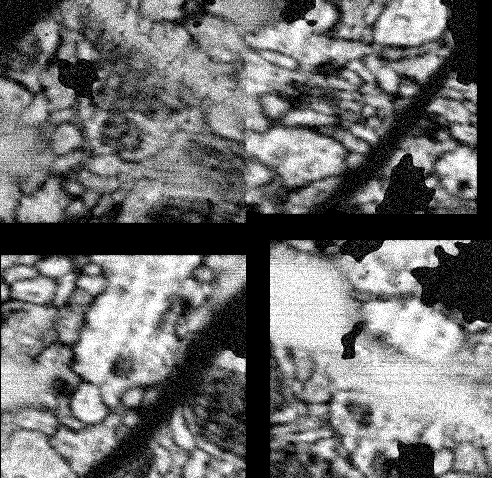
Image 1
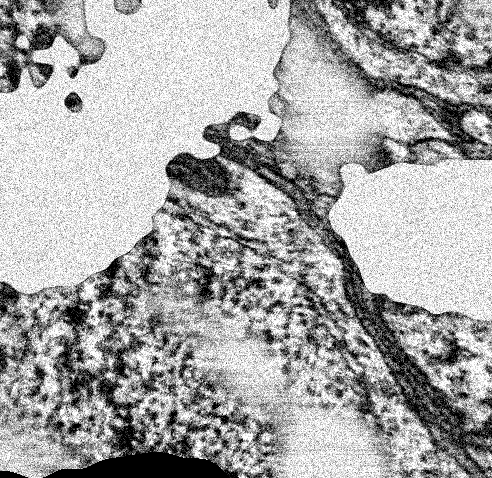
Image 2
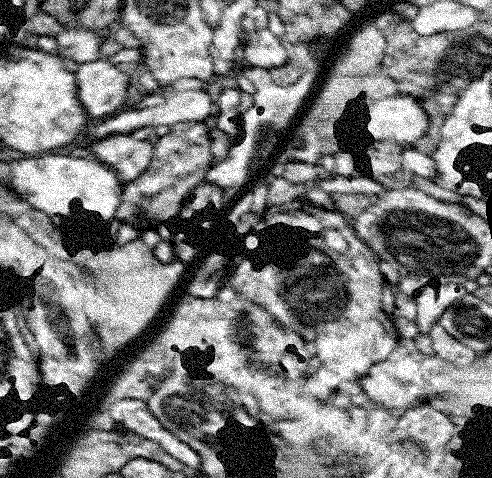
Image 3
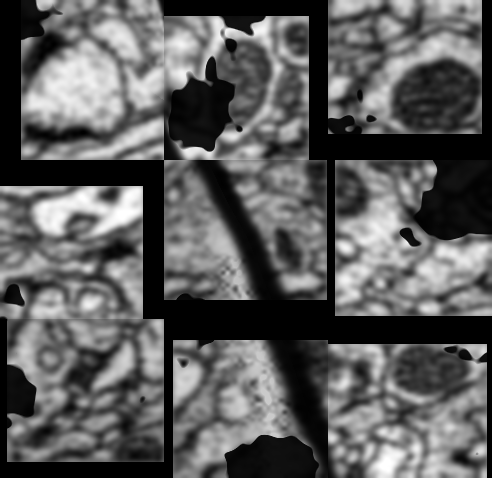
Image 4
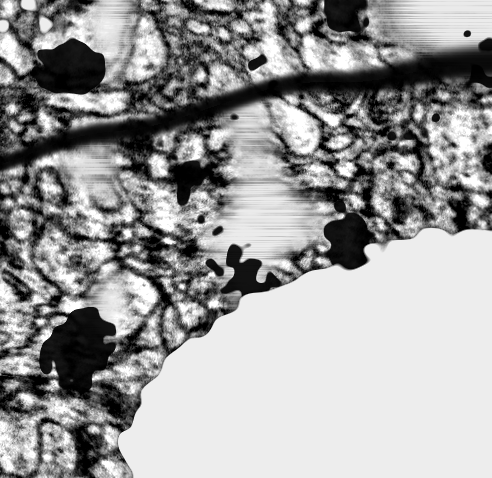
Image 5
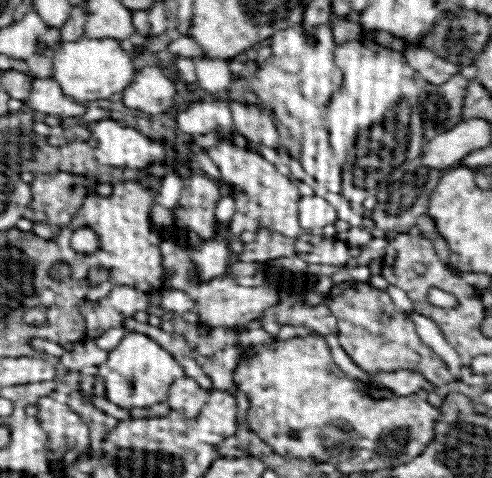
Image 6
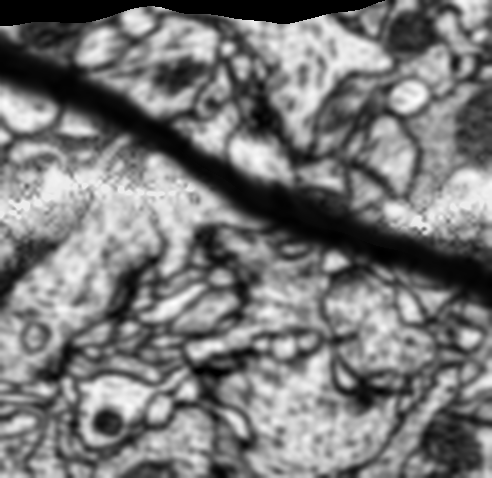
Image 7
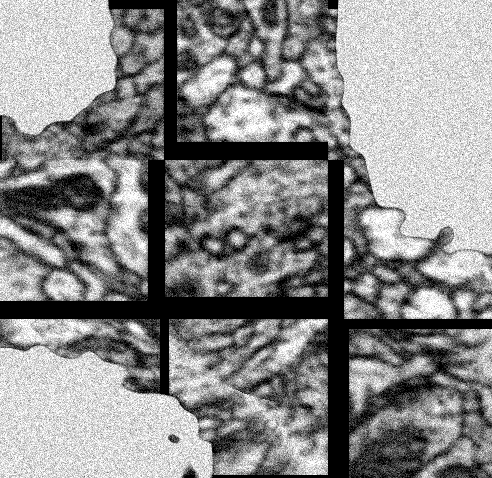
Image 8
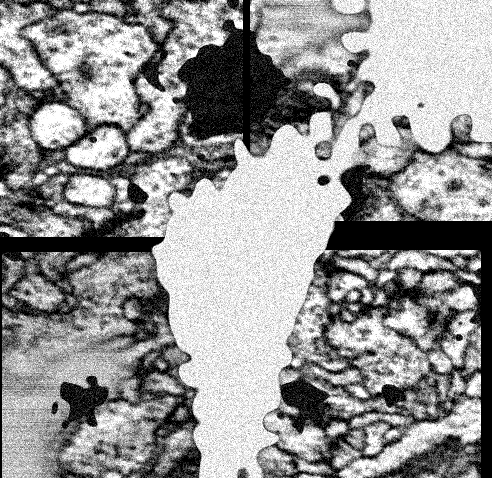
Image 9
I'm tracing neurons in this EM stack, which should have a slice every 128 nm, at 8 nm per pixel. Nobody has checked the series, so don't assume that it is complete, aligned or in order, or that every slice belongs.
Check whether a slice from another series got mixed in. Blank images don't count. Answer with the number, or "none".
2

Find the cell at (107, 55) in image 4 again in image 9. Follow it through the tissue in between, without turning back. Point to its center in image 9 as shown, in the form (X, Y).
(57, 126)

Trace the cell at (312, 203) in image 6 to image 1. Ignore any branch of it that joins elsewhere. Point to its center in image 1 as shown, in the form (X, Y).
(87, 406)

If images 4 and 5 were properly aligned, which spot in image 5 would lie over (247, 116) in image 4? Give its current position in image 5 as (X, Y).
(346, 109)

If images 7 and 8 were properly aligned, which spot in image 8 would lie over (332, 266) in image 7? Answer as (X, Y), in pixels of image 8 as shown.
(132, 384)

